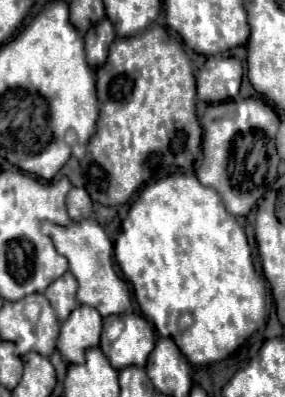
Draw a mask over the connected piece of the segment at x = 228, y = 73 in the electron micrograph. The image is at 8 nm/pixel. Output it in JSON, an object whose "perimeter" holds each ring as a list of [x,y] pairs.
{"perimeter":[[[209,56],[197,72],[197,98],[223,102],[235,98],[241,86],[243,66],[233,56]]]}

